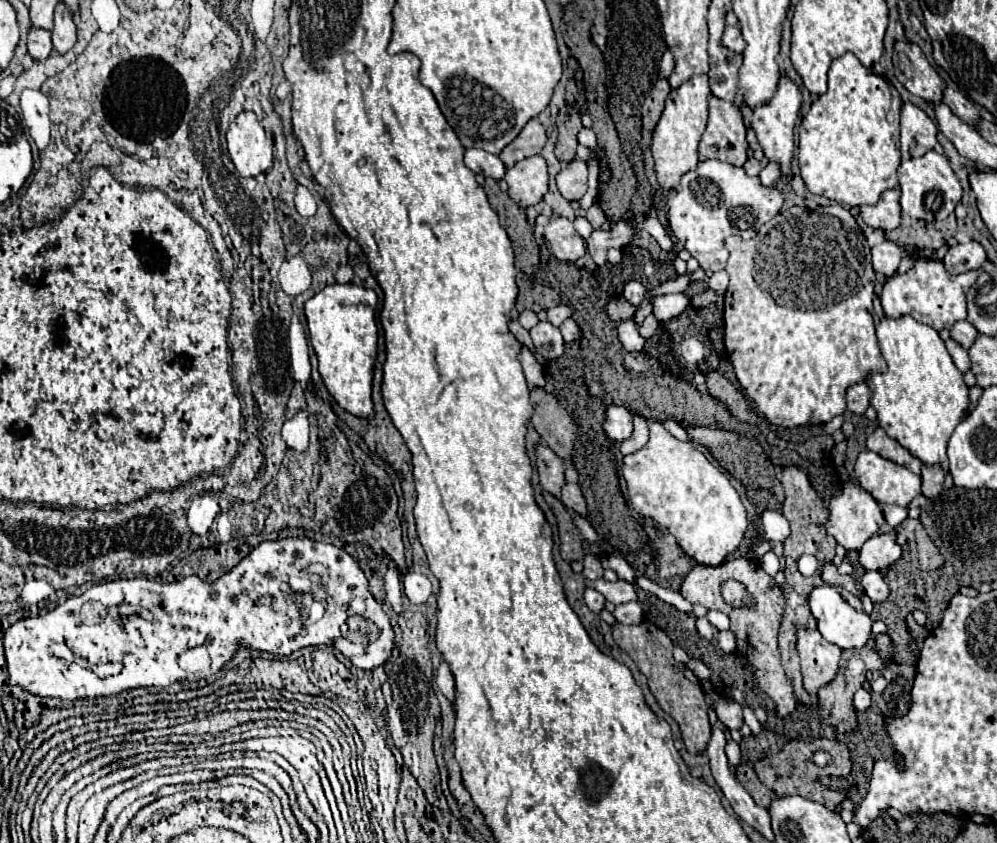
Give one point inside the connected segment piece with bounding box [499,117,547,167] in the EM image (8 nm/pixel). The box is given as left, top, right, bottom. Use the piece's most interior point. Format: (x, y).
(532, 139)

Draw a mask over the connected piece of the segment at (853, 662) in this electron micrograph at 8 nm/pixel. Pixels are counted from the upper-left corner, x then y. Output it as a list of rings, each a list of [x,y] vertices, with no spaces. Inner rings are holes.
[[[873,637],[861,649],[845,649],[841,655],[841,661],[839,661],[839,673],[835,675],[833,681],[829,681],[827,685],[823,685],[819,689],[819,709],[823,713],[823,719],[829,725],[833,725],[837,731],[853,731],[857,725],[855,709],[853,709],[853,693],[863,685],[867,671],[883,669],[883,667],[887,667],[887,663],[877,655]]]

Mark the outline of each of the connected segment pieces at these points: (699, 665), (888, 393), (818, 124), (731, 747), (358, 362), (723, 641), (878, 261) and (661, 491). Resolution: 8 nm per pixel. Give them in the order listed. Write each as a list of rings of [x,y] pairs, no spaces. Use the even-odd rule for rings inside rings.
[[[693,657],[693,659],[687,663],[687,667],[689,667],[699,679],[709,679],[709,675],[711,675],[711,671],[705,667],[705,663],[703,663],[701,659],[695,659],[695,657]]]
[[[901,315],[897,319],[883,317],[877,325],[877,337],[883,351],[883,359],[887,361],[885,373],[871,373],[867,385],[871,389],[871,407],[877,411],[879,425],[887,431],[889,437],[899,441],[911,455],[919,457],[927,465],[941,465],[947,469],[947,443],[955,429],[955,425],[965,417],[967,411],[967,385],[963,381],[963,373],[955,369],[951,355],[945,349],[943,339],[935,329],[915,321],[911,315]]]
[[[845,53],[843,57],[831,63],[829,91],[825,95],[819,95],[813,101],[807,115],[803,115],[803,121],[799,127],[799,155],[797,155],[799,175],[805,181],[807,189],[813,195],[823,195],[841,205],[849,205],[849,207],[863,205],[861,207],[863,221],[873,229],[885,229],[885,231],[895,229],[901,223],[901,205],[899,205],[901,193],[897,189],[899,187],[897,167],[901,163],[899,131],[897,131],[899,109],[901,109],[901,97],[895,91],[895,87],[891,93],[891,83],[887,83],[883,77],[863,67],[855,55]]]
[[[727,739],[725,753],[727,753],[727,759],[729,759],[731,769],[735,769],[739,765],[739,759],[741,759],[741,749],[739,749],[739,745],[733,739]]]
[[[333,283],[319,291],[305,303],[305,317],[309,327],[309,339],[319,359],[319,373],[327,391],[335,401],[357,417],[371,417],[371,381],[377,355],[377,323],[375,323],[377,295],[373,289],[359,287],[355,283]]]
[[[731,629],[721,631],[721,633],[719,633],[719,645],[721,645],[721,649],[723,649],[725,653],[733,653],[733,651],[735,651],[735,647],[737,647],[735,633],[733,633]]]
[[[883,241],[881,245],[875,245],[871,249],[871,253],[873,253],[873,269],[877,273],[883,273],[885,277],[895,275],[895,271],[901,265],[901,259],[903,259],[903,251],[897,243]]]
[[[651,423],[647,445],[623,459],[627,495],[639,517],[655,519],[675,535],[679,547],[701,565],[717,567],[733,553],[749,527],[739,493],[729,477],[695,445],[675,439],[661,423]]]

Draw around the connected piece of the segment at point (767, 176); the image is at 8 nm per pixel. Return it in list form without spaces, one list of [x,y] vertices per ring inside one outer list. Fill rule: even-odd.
[[[773,161],[767,163],[767,165],[763,167],[763,171],[759,173],[759,179],[761,179],[763,185],[775,185],[775,183],[779,181],[779,177],[781,177],[781,169],[779,169],[779,165],[775,165]]]

